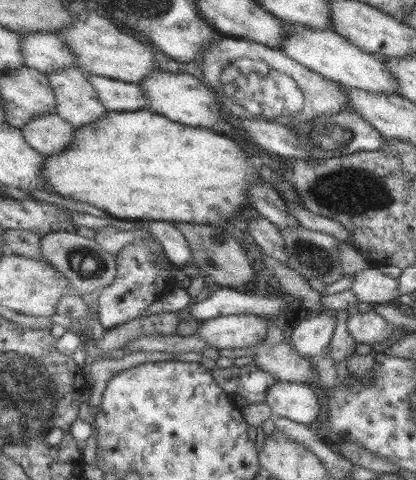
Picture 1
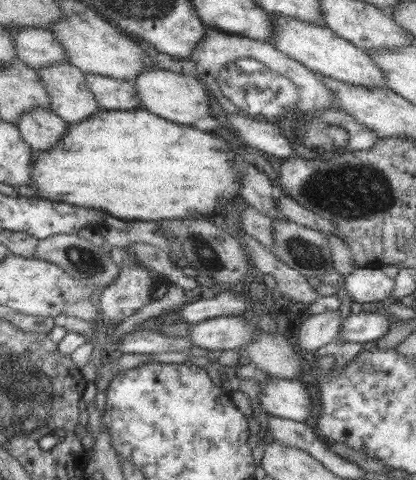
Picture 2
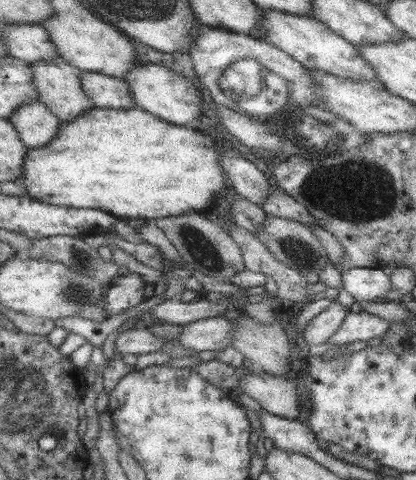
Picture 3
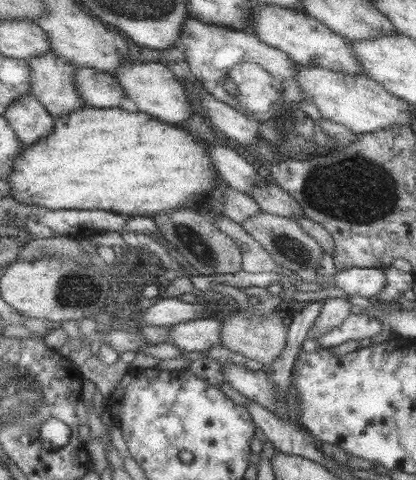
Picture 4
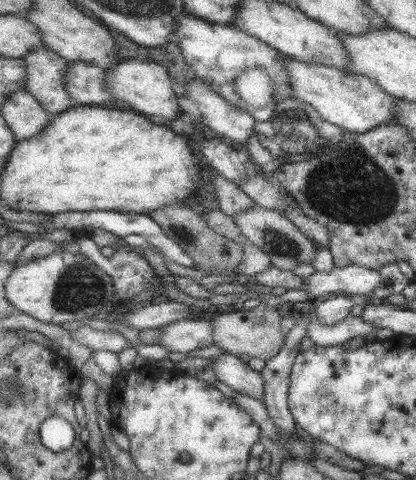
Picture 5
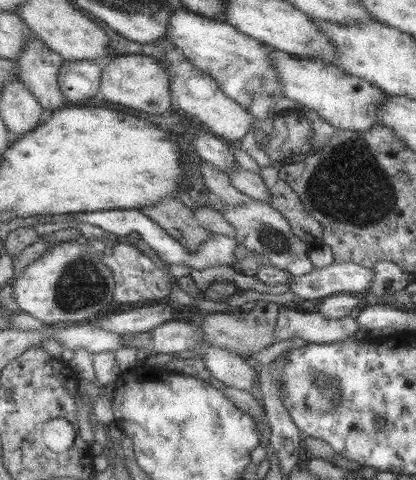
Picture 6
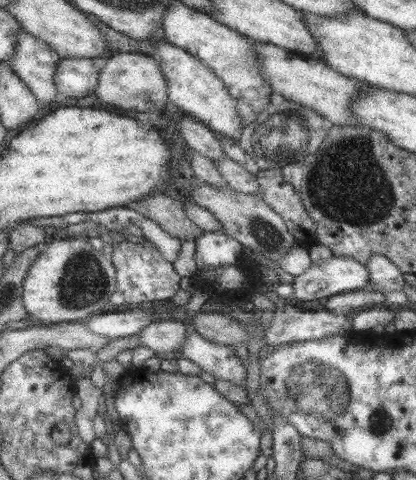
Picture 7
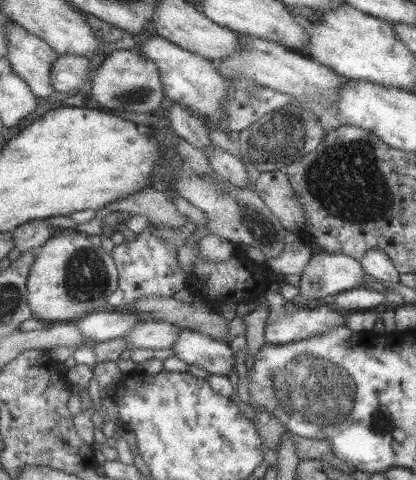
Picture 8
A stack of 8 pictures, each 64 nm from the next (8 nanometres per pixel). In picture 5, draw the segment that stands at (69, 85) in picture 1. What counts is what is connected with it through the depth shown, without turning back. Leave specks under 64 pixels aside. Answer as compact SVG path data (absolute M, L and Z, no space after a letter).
M47 46L31 48L25 60L25 90L47 110L51 116L71 108L69 92L63 88L63 76L69 60L61 58Z

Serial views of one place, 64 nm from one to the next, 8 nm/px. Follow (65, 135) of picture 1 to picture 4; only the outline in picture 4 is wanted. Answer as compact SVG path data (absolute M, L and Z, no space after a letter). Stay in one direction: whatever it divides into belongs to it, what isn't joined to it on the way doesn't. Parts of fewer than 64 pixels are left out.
M33 94L17 96L17 100L13 100L5 110L3 118L13 128L21 146L43 140L51 132L55 122L55 118L45 110L45 106Z

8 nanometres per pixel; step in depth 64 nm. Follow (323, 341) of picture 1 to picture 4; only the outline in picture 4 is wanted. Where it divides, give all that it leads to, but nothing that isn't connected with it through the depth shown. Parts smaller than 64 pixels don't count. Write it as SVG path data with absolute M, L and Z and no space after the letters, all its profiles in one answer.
M327 298L321 304L321 310L317 314L317 318L311 324L311 330L307 334L307 338L315 338L317 332L329 332L337 326L341 326L345 322L345 318L351 314L351 304L349 300L343 298Z

